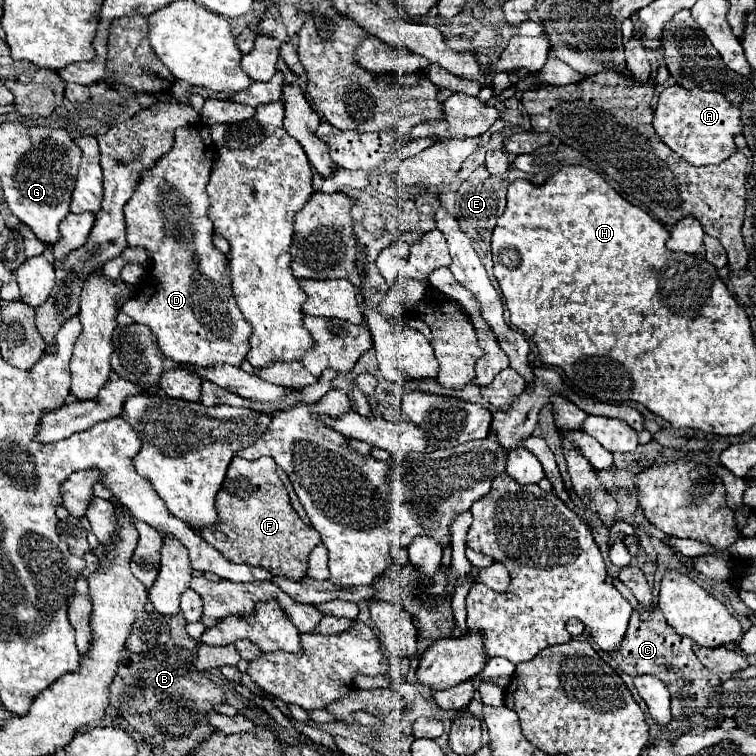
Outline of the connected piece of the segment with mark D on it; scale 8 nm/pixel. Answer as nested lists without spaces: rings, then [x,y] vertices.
[[[202,124],[202,126],[192,126],[192,128],[180,128],[176,132],[176,140],[174,140],[174,148],[164,154],[158,164],[154,168],[150,168],[150,172],[144,172],[142,174],[142,180],[138,182],[132,198],[126,202],[124,206],[124,222],[126,222],[126,242],[128,246],[144,246],[150,256],[152,256],[152,270],[150,270],[150,276],[144,284],[142,284],[142,294],[136,294],[136,298],[132,298],[130,302],[126,302],[122,306],[122,312],[126,312],[128,316],[132,316],[134,322],[138,324],[146,324],[152,334],[158,338],[158,346],[162,350],[162,354],[166,358],[170,358],[172,362],[190,362],[190,364],[196,364],[196,366],[214,366],[214,364],[232,364],[232,366],[240,366],[240,362],[244,360],[244,356],[248,354],[248,338],[252,334],[252,326],[250,322],[242,316],[236,300],[234,300],[234,292],[232,292],[232,284],[230,284],[230,266],[228,266],[228,258],[226,254],[222,254],[214,244],[212,244],[212,222],[208,218],[208,194],[206,194],[206,184],[210,180],[210,168],[212,168],[212,162],[216,158],[216,152],[214,152],[214,142],[210,138],[210,130]]]

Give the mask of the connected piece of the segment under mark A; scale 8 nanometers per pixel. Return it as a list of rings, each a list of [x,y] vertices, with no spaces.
[[[668,86],[658,98],[654,110],[654,130],[660,140],[674,150],[680,158],[692,166],[718,164],[736,152],[734,138],[742,134],[740,110],[730,106],[730,102],[720,92],[706,92],[702,88],[686,90],[682,86]]]

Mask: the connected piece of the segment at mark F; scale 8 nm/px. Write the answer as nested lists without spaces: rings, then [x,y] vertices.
[[[236,456],[216,496],[218,524],[202,528],[198,534],[234,564],[262,566],[274,576],[300,580],[306,576],[308,556],[320,544],[320,536],[294,512],[276,470],[276,462],[270,456],[260,456],[252,462]]]

